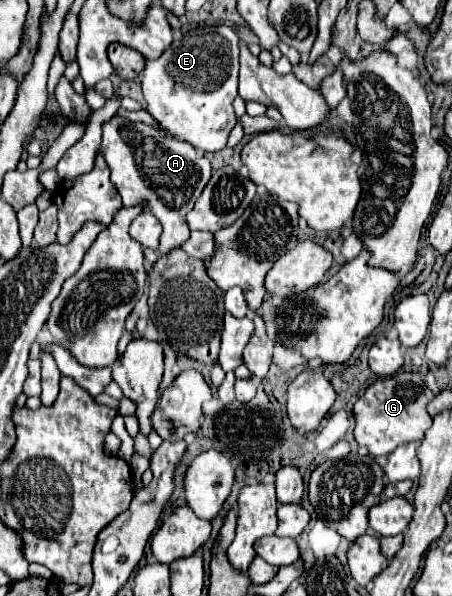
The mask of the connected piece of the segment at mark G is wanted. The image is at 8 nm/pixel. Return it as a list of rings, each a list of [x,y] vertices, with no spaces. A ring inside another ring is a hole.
[[[402,372],[392,378],[380,378],[366,388],[366,392],[354,404],[356,428],[354,438],[360,446],[366,446],[370,454],[388,456],[402,442],[418,442],[424,438],[424,432],[430,428],[432,418],[426,412],[426,404],[434,398],[434,394],[426,388],[420,374]]]

